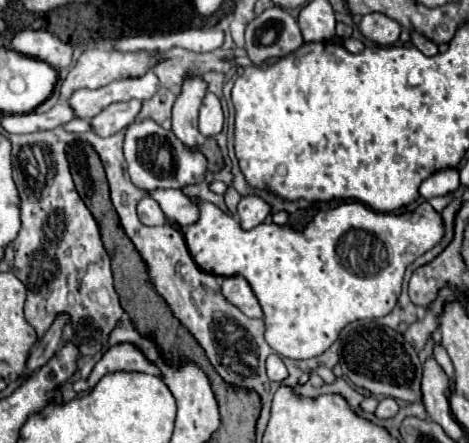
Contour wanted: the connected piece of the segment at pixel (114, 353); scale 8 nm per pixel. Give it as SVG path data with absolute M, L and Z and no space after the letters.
M123 343L123 345L115 345L111 347L103 359L95 365L91 377L87 381L77 381L73 385L73 389L77 393L83 393L83 391L89 391L91 387L95 387L95 383L99 383L99 379L103 379L103 375L109 375L109 373L115 373L115 371L131 371L131 373L149 373L149 375L159 375L159 369L155 365L151 365L145 355L135 349L133 345L129 343Z

